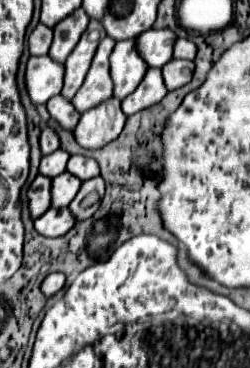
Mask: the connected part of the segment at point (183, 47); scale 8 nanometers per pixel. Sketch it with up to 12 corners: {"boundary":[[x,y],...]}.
{"boundary":[[179,38],[173,48],[173,58],[193,60],[197,48],[191,40]]}

